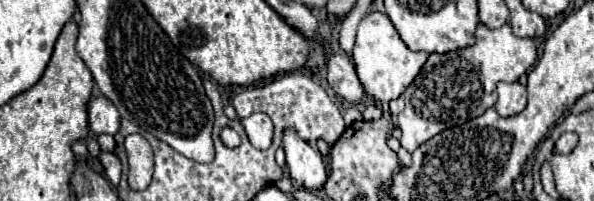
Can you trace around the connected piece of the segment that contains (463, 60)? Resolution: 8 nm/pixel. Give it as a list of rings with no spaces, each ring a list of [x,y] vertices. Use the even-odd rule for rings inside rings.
[[[480,23],[476,29],[476,43],[472,47],[442,55],[432,53],[418,77],[404,91],[406,107],[398,115],[398,127],[402,125],[402,147],[412,153],[436,133],[456,125],[464,125],[468,119],[480,117],[486,109],[494,105],[496,83],[518,81],[536,63],[536,59],[538,53],[534,41],[530,37],[516,37],[508,23],[498,29],[490,29]],[[434,101],[438,101],[438,105],[442,107],[440,115],[434,115]]]

